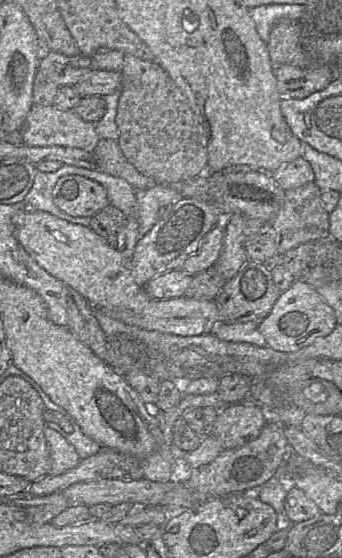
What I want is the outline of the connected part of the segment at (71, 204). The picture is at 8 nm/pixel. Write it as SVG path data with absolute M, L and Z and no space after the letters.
M75 174L61 177L52 196L60 210L75 217L92 218L110 204L107 191L101 184Z

